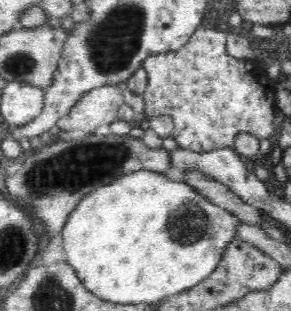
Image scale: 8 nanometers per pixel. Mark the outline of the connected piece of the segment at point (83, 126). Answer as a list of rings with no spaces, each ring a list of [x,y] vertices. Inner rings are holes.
[[[106,85],[93,89],[81,97],[73,109],[58,122],[62,131],[81,130],[98,133],[119,120],[119,109],[124,105],[124,97],[119,86]]]

